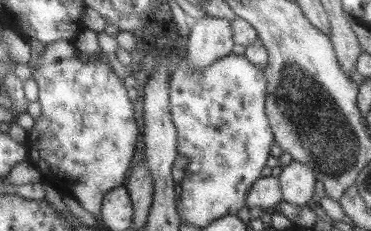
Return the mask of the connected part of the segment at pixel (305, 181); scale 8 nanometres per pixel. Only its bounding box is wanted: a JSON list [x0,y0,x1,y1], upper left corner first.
[278,160,316,206]

